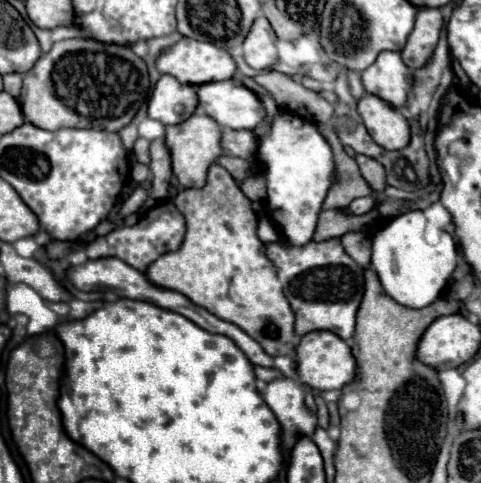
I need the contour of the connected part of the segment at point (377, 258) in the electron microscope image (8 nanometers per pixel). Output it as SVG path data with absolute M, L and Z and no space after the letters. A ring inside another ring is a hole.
M412 210L388 220L370 234L372 240L372 270L378 274L384 292L406 308L426 308L442 298L448 280L458 266L458 252L452 234L442 232L436 244L428 244L424 238L426 218L421 210Z

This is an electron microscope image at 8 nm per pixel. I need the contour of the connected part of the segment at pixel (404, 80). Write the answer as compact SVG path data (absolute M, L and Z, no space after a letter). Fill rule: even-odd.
M380 52L376 62L362 72L364 90L394 108L404 106L410 84L412 76L400 58L400 52Z

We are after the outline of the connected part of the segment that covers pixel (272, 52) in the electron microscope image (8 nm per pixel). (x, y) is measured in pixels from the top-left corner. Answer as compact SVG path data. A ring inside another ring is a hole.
M258 16L242 44L244 50L244 60L254 68L254 70L270 70L272 64L278 60L276 52L276 34L268 20L264 16Z

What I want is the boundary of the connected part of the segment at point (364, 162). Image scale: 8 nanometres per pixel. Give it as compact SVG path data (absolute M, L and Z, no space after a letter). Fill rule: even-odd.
M356 156L356 162L358 162L360 172L362 172L362 176L366 178L366 182L368 182L376 192L380 192L380 190L386 186L386 174L384 174L382 164L378 164L376 160L372 160L372 158L368 158L368 156Z

